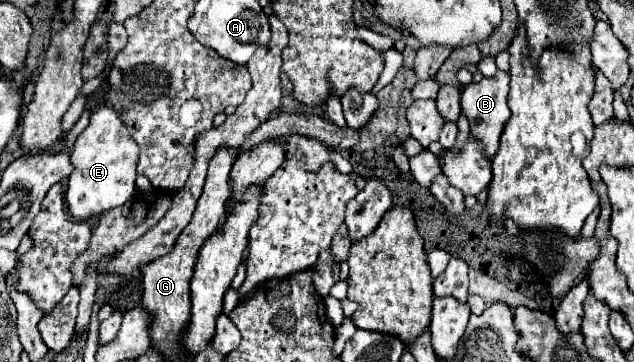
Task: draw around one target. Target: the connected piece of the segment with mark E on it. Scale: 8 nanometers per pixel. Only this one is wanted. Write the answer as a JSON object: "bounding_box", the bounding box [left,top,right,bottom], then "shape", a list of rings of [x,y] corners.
{"bounding_box":[66,106,138,220],"shape":[[[102,106],[100,110],[96,110],[90,116],[90,124],[78,136],[78,140],[74,144],[74,154],[70,158],[74,170],[70,174],[68,192],[66,192],[68,210],[70,210],[74,220],[90,220],[94,216],[100,216],[100,214],[104,214],[104,212],[108,212],[116,206],[126,204],[136,194],[136,156],[138,156],[138,148],[136,148],[136,142],[130,138],[128,132],[126,132],[126,136],[122,136],[122,128],[124,128],[124,124],[116,116],[116,112],[112,112],[108,106]]]}

